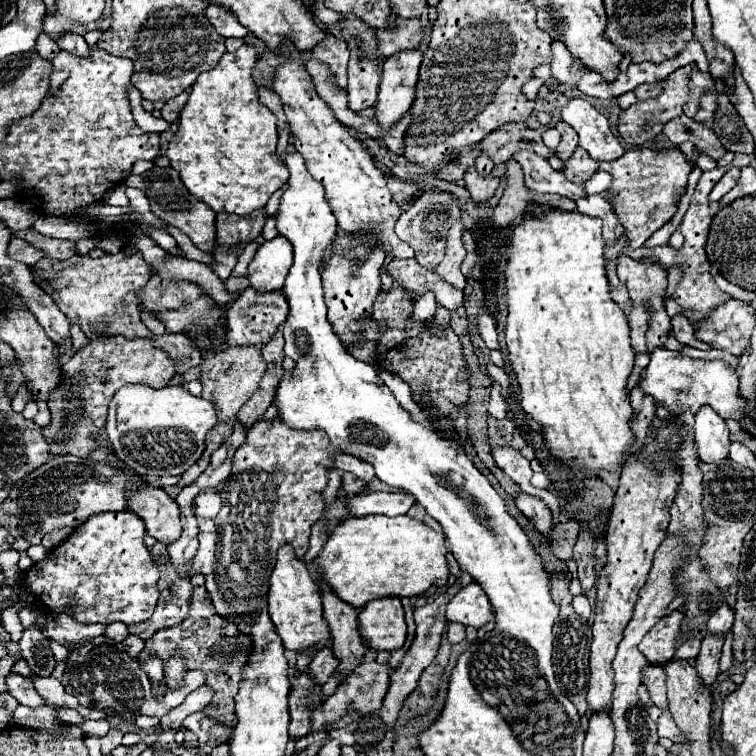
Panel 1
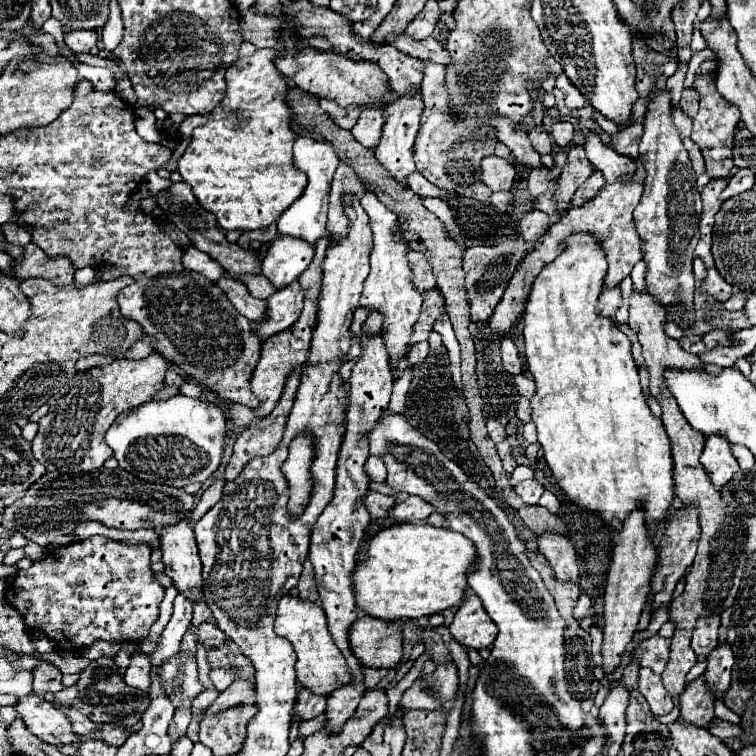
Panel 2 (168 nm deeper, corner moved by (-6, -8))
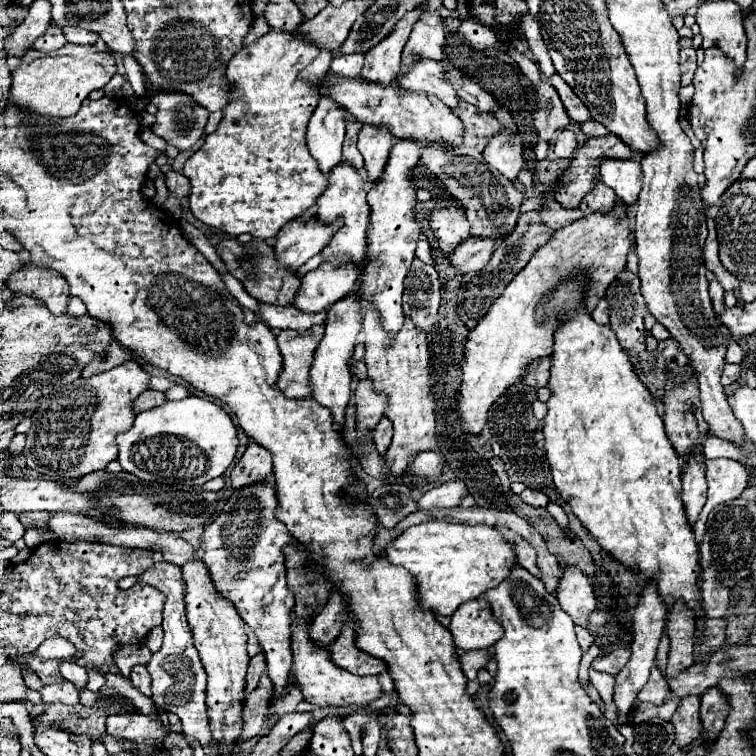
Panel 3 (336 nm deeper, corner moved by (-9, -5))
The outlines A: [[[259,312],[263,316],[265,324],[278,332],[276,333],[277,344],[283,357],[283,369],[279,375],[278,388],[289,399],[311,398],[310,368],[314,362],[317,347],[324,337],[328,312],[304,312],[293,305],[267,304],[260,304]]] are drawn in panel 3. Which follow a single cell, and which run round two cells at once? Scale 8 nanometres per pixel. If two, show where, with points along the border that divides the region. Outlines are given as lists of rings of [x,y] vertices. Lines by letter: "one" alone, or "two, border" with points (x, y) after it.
A: two, border (324, 325), (316, 324), (302, 332), (290, 329), (277, 331)

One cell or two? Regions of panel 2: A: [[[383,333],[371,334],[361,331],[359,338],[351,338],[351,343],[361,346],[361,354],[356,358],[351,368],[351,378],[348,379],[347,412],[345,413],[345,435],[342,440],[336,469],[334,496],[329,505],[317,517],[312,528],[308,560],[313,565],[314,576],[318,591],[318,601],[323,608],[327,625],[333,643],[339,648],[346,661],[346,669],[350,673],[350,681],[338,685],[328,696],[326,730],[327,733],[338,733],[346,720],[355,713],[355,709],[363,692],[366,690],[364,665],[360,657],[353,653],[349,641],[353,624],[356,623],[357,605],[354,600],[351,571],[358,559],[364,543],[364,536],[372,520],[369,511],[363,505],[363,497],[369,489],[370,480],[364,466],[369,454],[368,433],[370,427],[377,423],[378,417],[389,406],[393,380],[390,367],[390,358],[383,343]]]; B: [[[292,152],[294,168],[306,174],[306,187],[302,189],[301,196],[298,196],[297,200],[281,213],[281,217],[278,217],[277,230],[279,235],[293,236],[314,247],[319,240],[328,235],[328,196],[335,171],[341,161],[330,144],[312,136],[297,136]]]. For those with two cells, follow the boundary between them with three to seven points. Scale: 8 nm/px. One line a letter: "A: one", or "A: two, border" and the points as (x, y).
A: one
B: one

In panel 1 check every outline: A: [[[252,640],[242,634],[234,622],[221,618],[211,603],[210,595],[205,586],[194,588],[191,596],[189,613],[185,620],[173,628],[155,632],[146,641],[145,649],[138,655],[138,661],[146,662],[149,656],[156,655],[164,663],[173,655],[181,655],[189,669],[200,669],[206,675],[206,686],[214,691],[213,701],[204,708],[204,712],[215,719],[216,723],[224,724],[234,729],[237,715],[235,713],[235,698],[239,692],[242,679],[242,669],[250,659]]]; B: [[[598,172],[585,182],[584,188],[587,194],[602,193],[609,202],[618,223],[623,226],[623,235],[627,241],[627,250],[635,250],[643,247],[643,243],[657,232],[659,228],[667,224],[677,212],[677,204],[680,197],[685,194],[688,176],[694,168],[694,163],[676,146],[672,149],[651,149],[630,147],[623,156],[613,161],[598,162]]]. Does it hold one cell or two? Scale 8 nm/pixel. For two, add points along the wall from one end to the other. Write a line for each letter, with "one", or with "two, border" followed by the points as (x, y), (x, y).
A: one
B: two, border (598, 171), (606, 172), (611, 178), (603, 193)

